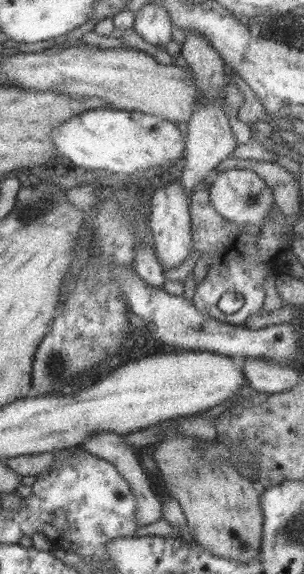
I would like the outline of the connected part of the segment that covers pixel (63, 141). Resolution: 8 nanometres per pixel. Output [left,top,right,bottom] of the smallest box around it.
[51,106,183,174]

